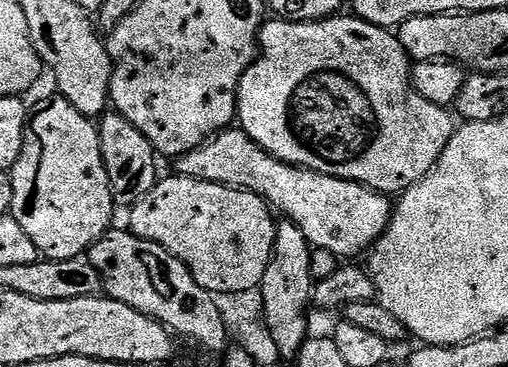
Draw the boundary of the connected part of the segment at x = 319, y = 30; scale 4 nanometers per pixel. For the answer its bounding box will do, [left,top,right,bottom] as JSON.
[236,16,456,196]

